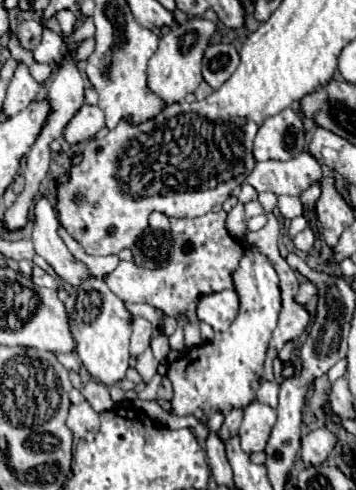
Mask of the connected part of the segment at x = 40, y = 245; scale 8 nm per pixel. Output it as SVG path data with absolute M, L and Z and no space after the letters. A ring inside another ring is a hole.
M51 195L39 197L33 213L35 213L33 221L35 253L41 255L67 285L77 287L89 275L89 269L69 253L63 239L59 237L61 223L57 219L53 197Z

